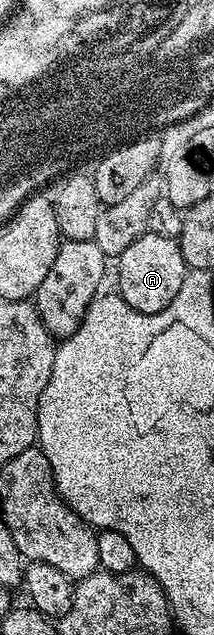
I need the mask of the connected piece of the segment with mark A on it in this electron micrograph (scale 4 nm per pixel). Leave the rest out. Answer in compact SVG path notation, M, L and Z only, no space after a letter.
M146 231L127 251L116 258L117 286L116 292L140 313L158 313L163 311L179 295L179 287L183 287L183 279L187 272L184 257L181 254L176 236L164 237L161 233Z

